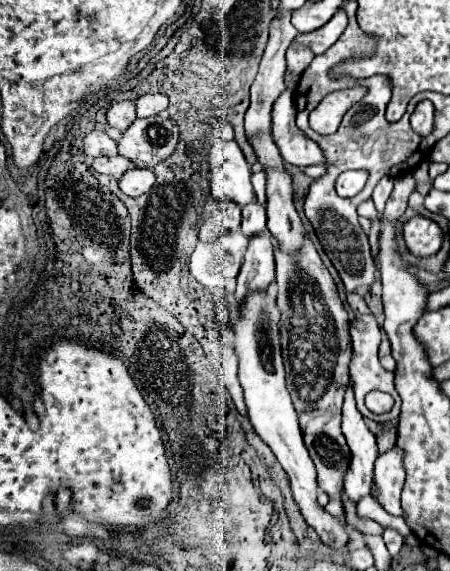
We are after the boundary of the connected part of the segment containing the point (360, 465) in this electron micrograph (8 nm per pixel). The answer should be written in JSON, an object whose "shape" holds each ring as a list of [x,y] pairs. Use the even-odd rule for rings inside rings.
{"shape":[[[351,382],[347,384],[345,402],[343,402],[343,434],[347,438],[347,446],[351,450],[351,464],[347,468],[347,476],[343,480],[347,496],[357,502],[361,496],[371,494],[371,476],[373,476],[373,464],[379,456],[375,434],[367,428],[363,422],[363,416],[359,414],[355,406],[355,396]]]}

